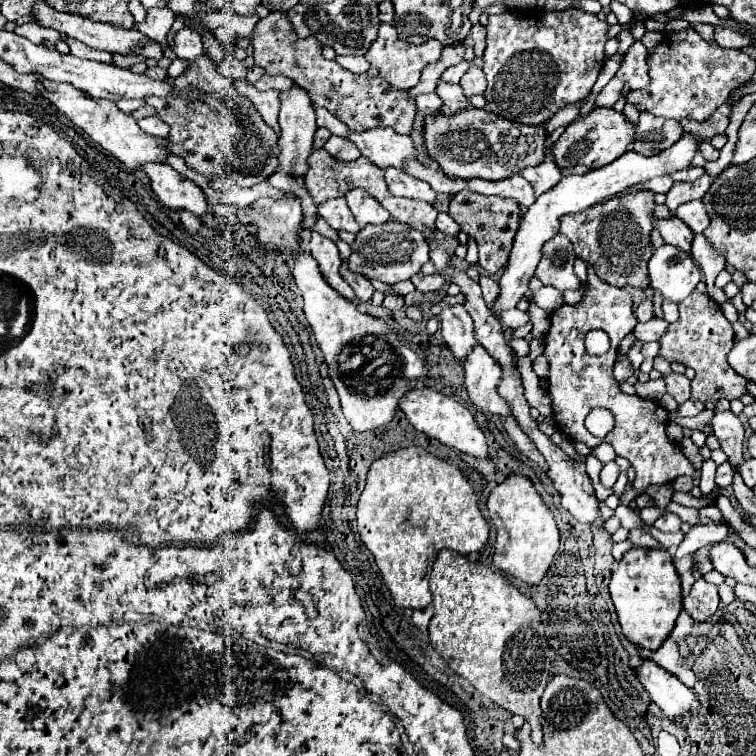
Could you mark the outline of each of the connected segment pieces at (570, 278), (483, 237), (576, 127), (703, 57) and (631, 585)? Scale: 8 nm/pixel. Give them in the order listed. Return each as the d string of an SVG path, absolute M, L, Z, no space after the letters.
M557 235L543 247L543 257L537 265L535 277L549 287L555 287L559 291L567 289L579 289L581 281L573 271L573 245L567 241L567 237Z
M459 191L451 205L449 215L461 225L461 231L473 237L479 245L479 267L483 267L489 275L495 275L507 265L507 257L511 253L513 237L519 227L519 203L515 199L505 197L487 197L473 191Z
M595 107L587 117L579 117L573 121L559 141L553 145L551 153L559 169L573 167L573 165L587 165L589 169L603 167L627 151L627 145L635 139L635 127L617 111Z
M693 27L675 31L667 41L649 51L647 61L651 83L643 89L629 91L625 101L639 111L677 121L705 121L727 101L733 89L751 81L751 73L755 73L755 61L749 59L743 51L723 49L715 41L705 41Z
M633 547L619 561L609 583L609 593L623 635L637 647L643 647L647 651L657 651L661 643L669 637L683 601L681 579L673 567L671 555L659 549Z

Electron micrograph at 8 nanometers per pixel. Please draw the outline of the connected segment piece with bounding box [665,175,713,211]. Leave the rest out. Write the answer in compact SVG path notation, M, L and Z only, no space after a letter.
M703 175L697 181L689 181L689 183L673 183L673 187L667 193L667 203L665 205L671 211L675 211L679 205L683 205L691 199L703 197L707 193L707 189L711 187L711 183L713 183L713 179L709 175Z

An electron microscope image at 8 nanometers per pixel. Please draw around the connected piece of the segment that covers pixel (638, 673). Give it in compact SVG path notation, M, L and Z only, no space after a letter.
M641 659L641 665L633 669L633 675L669 719L679 719L689 711L699 711L699 701L693 689L685 687L675 675L667 673L651 659Z

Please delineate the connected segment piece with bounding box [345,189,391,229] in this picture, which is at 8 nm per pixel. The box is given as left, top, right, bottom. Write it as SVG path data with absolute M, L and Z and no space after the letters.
M353 189L351 193L345 195L345 201L349 205L349 209L355 215L355 221L361 225L361 229L365 225L383 225L391 215L387 213L387 209L383 209L379 205L379 201L375 201L367 191L363 189Z

